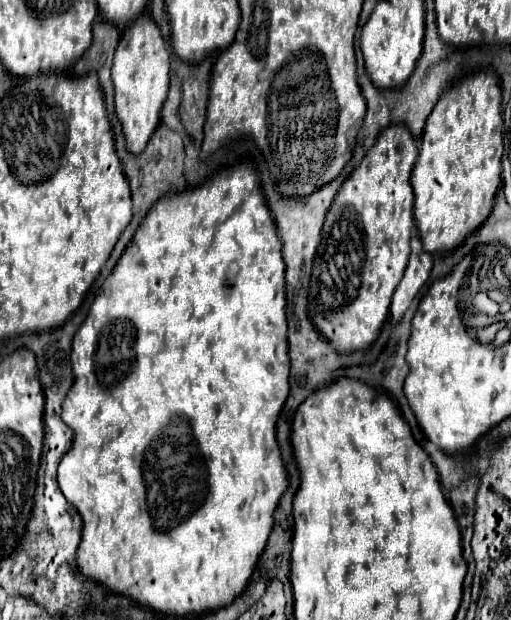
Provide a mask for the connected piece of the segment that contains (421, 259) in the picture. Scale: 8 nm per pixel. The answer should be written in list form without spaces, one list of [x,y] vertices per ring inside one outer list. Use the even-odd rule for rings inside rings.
[[[417,236],[411,238],[411,256],[409,256],[409,264],[407,264],[407,272],[403,276],[403,280],[399,282],[393,302],[391,302],[391,320],[393,322],[401,322],[409,304],[413,302],[413,298],[417,296],[417,292],[421,290],[421,286],[427,282],[429,272],[433,268],[433,258],[423,252],[423,246],[419,242]]]

